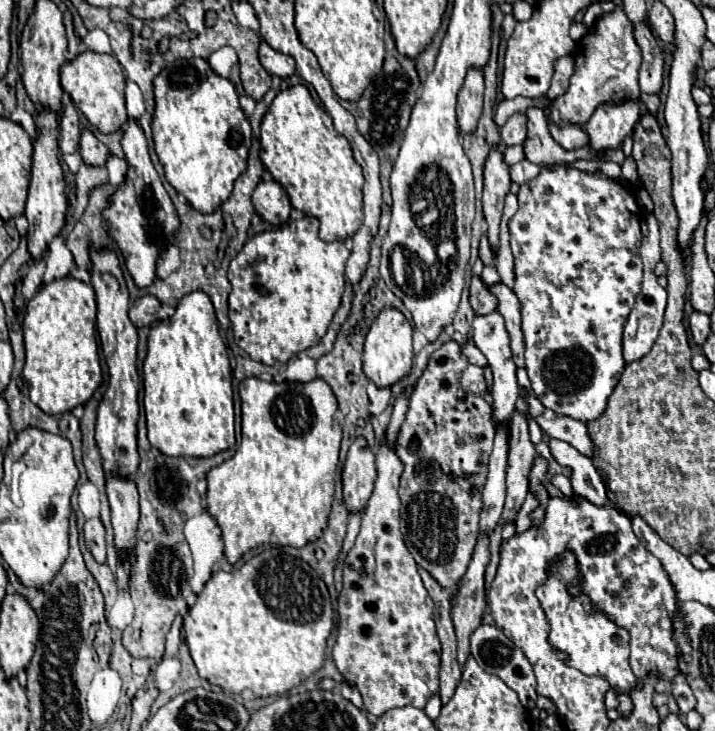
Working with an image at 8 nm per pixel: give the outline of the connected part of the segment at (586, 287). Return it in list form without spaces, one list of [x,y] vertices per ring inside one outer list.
[[[556,165],[554,169],[542,169],[540,175],[528,183],[524,183],[520,187],[518,193],[518,211],[510,221],[510,245],[512,245],[512,253],[514,253],[514,271],[516,271],[516,285],[514,285],[514,293],[522,303],[522,333],[524,333],[524,357],[526,357],[526,369],[528,369],[528,377],[532,381],[532,389],[536,393],[536,397],[540,399],[540,403],[546,409],[552,409],[554,413],[560,415],[568,415],[572,419],[578,419],[582,423],[594,421],[598,419],[606,405],[608,399],[624,371],[624,359],[622,359],[622,327],[628,319],[628,313],[632,311],[632,303],[634,297],[640,293],[640,285],[642,285],[642,259],[638,253],[640,247],[640,219],[638,219],[638,205],[636,205],[636,197],[634,193],[602,175],[602,173],[584,173],[578,169],[568,169],[564,165]]]

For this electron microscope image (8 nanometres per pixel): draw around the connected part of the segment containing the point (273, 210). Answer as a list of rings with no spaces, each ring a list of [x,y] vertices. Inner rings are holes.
[[[274,179],[258,183],[258,187],[252,193],[252,203],[256,213],[274,227],[284,225],[292,211],[292,205],[284,187]]]

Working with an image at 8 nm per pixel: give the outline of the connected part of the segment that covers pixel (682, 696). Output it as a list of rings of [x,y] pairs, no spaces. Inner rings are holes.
[[[678,671],[678,675],[676,675],[670,683],[672,683],[672,695],[674,695],[674,699],[676,699],[678,707],[680,707],[680,713],[686,715],[686,713],[692,711],[694,705],[696,705],[696,697],[694,697],[692,687],[688,685],[686,673]]]

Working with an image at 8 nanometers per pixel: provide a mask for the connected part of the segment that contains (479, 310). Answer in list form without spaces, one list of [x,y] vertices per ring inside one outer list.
[[[472,277],[470,283],[470,307],[476,315],[488,315],[496,309],[496,297],[488,293],[486,283],[480,281],[480,277]]]

